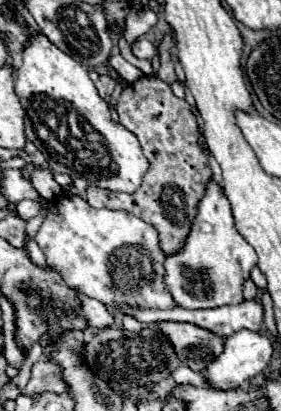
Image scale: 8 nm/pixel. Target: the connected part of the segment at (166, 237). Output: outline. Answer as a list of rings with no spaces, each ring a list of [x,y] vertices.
[[[142,76],[128,84],[116,104],[120,124],[130,130],[150,162],[150,170],[142,178],[142,186],[134,194],[114,194],[112,190],[86,188],[86,200],[94,208],[126,210],[144,222],[152,224],[160,234],[160,246],[166,254],[178,252],[188,236],[196,216],[196,204],[204,194],[206,182],[212,176],[204,152],[198,148],[198,124],[192,106],[172,94],[170,84],[158,76]]]

